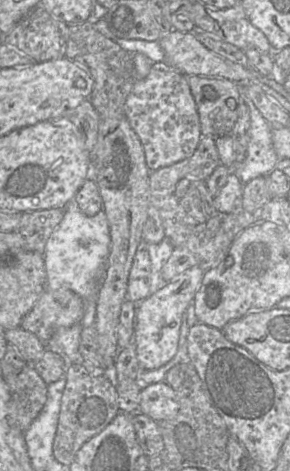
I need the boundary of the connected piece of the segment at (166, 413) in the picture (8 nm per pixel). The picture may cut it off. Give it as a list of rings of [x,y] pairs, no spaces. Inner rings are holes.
[[[167,382],[148,384],[141,389],[139,412],[154,421],[173,419],[178,411],[178,397]]]

